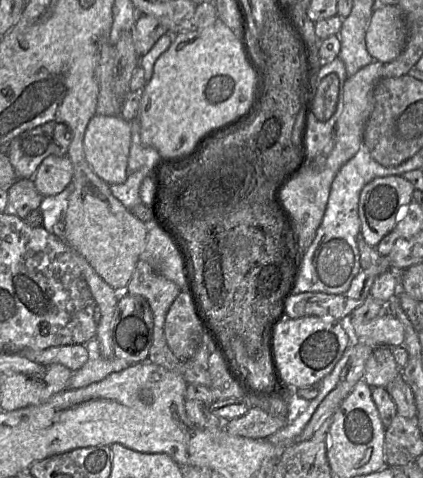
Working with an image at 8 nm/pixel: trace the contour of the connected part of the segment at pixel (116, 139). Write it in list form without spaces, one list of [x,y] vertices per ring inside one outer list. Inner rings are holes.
[[[95,115],[84,136],[84,153],[95,174],[109,185],[122,184],[128,177],[128,158],[131,146],[131,125],[119,116]]]

